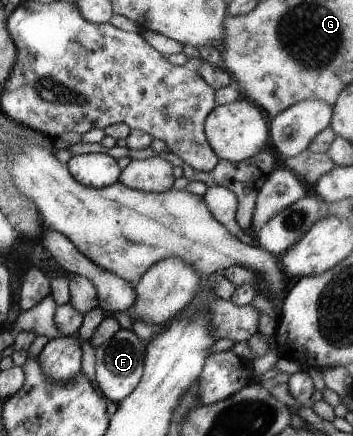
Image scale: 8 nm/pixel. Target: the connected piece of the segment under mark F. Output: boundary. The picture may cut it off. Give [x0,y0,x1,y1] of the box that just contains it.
[95,330,145,402]

